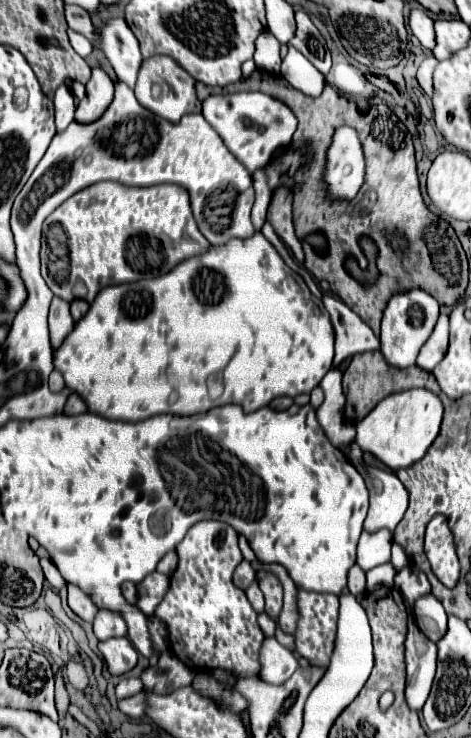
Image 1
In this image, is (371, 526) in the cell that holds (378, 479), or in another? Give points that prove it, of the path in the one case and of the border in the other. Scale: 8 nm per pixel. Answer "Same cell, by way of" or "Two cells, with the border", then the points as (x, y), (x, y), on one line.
Same cell, by way of (374, 503)

